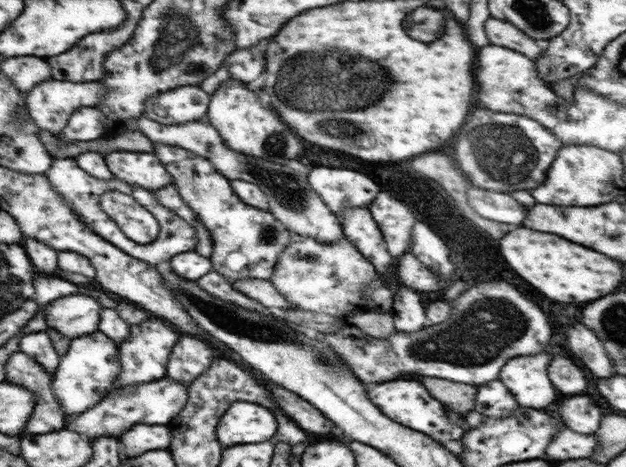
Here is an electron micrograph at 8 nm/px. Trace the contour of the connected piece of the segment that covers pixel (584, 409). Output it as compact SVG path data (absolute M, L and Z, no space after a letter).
M576 395L566 398L566 400L560 400L558 414L564 418L564 422L570 430L582 432L582 434L592 434L598 430L604 410L592 398Z

